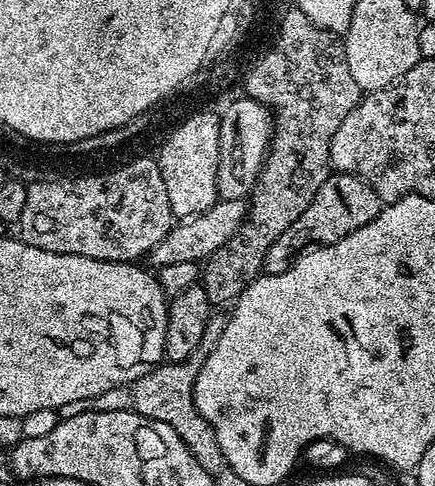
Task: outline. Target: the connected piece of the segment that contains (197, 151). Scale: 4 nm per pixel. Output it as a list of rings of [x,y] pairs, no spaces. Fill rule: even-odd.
[[[195,116],[175,136],[170,136],[161,146],[159,169],[165,178],[165,191],[169,194],[172,217],[196,216],[219,199],[217,190],[216,122],[212,116]]]

